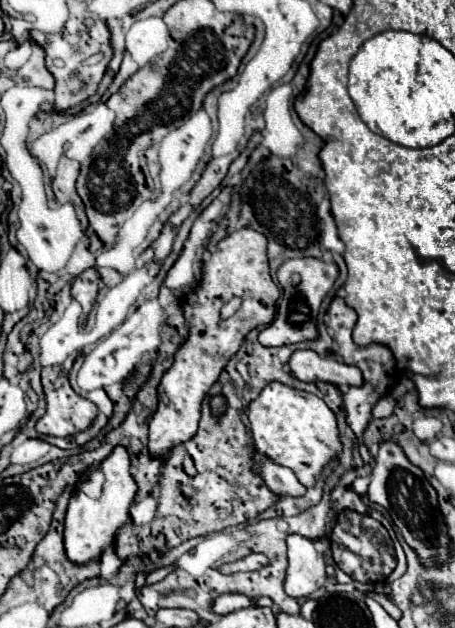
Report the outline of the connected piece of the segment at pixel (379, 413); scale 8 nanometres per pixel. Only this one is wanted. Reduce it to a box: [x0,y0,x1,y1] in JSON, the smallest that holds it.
[372,394,395,418]

